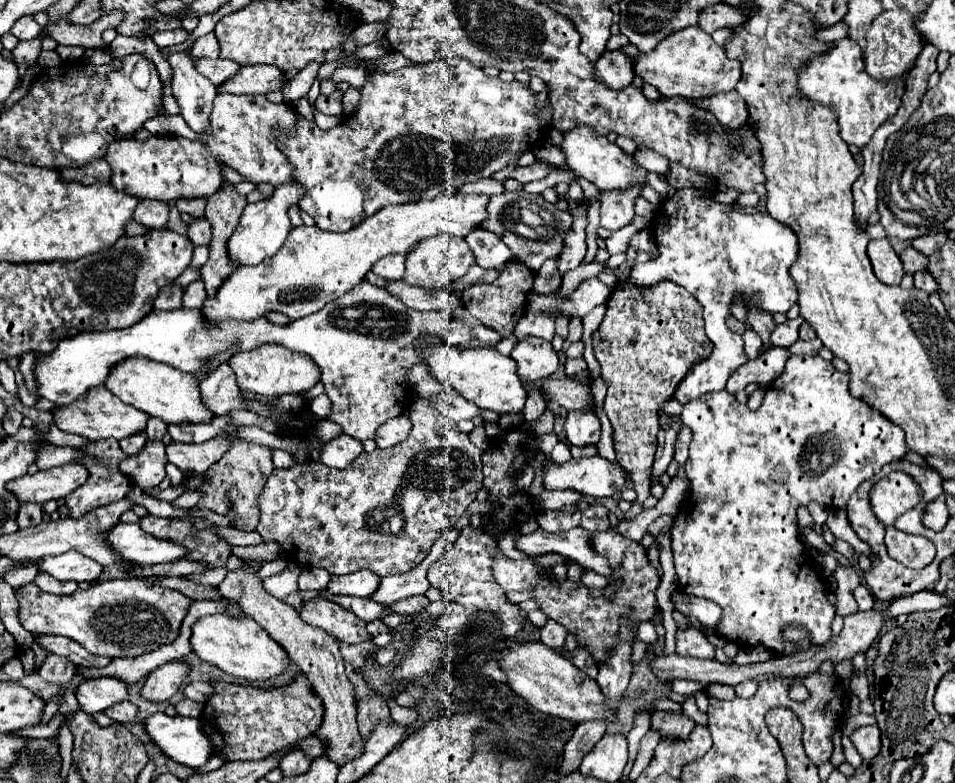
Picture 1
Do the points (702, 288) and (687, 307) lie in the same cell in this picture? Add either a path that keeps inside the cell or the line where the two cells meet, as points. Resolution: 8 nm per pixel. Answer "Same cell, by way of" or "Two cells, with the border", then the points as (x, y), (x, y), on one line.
Two cells, with the border (654, 287), (663, 281), (670, 281), (674, 283), (677, 289), (687, 290), (695, 297), (702, 305), (704, 328), (710, 340)

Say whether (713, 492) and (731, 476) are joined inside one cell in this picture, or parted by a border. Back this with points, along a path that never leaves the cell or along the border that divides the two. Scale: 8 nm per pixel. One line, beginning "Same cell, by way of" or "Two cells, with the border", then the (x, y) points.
Same cell, by way of (720, 481)

